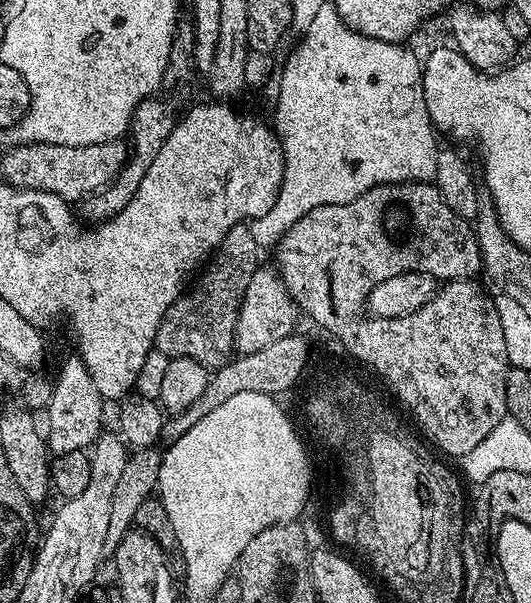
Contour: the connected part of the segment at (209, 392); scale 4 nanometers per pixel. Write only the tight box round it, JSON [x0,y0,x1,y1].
[161,333,310,441]

